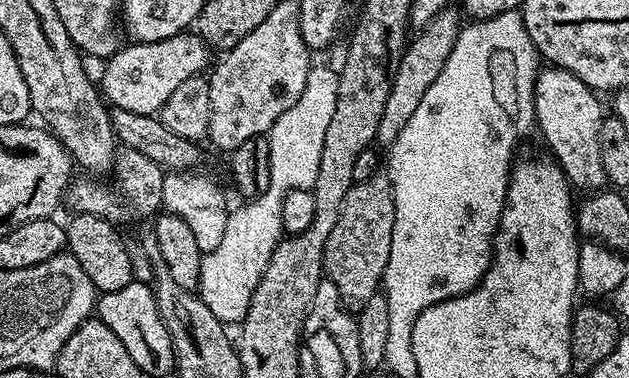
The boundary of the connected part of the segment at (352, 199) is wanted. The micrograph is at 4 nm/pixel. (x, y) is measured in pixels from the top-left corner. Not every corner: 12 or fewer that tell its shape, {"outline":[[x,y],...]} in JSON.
{"outline":[[388,174],[354,183],[325,246],[346,307],[378,294],[391,257]]}

